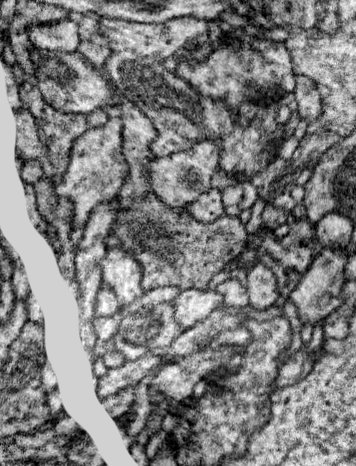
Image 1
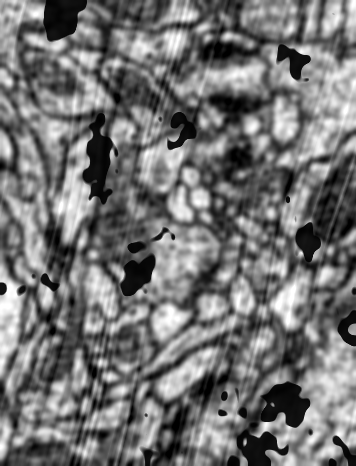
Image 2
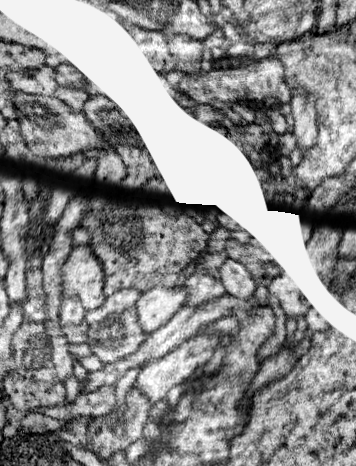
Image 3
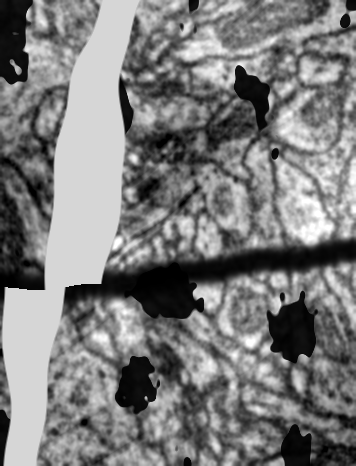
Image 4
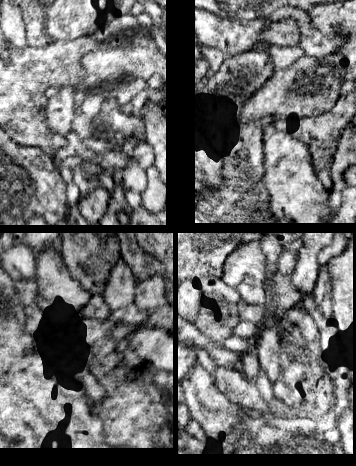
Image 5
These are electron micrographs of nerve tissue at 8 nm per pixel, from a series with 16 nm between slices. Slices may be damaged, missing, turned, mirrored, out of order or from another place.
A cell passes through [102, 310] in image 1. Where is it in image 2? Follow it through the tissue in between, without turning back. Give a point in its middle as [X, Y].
[93, 325]

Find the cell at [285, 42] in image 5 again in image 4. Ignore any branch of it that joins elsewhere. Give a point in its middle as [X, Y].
[286, 61]

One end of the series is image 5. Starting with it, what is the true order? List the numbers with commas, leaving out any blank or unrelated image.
5, 2, 3, 4, 1

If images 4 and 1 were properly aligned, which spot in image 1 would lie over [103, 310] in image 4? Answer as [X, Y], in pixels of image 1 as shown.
[289, 347]

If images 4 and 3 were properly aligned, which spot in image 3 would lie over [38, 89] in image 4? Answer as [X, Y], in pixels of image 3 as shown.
[322, 94]

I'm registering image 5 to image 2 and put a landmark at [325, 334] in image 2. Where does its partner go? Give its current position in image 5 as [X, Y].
[19, 324]

